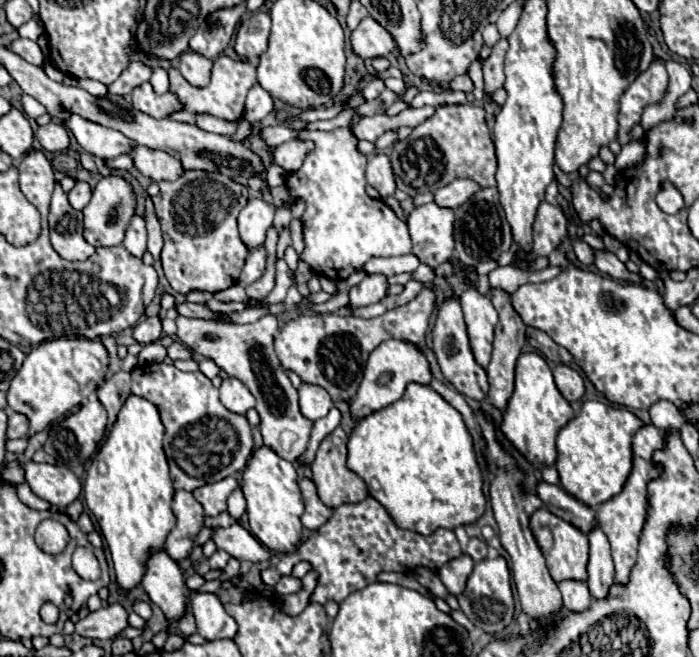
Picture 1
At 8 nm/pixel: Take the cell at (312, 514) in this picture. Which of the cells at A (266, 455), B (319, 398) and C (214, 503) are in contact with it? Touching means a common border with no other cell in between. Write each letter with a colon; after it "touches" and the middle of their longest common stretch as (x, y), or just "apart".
A: touches (304, 505)
B: apart
C: apart

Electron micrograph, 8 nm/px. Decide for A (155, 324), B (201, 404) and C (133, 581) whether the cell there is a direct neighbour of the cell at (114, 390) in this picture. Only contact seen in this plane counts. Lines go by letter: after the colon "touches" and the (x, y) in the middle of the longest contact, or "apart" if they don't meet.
A: apart
B: touches (131, 383)
C: touches (119, 411)

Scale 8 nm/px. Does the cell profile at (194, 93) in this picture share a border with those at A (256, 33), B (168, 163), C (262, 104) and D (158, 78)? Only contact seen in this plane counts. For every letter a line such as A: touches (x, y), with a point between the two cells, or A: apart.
A: touches (244, 58)
B: apart
C: touches (245, 100)
D: touches (168, 79)

